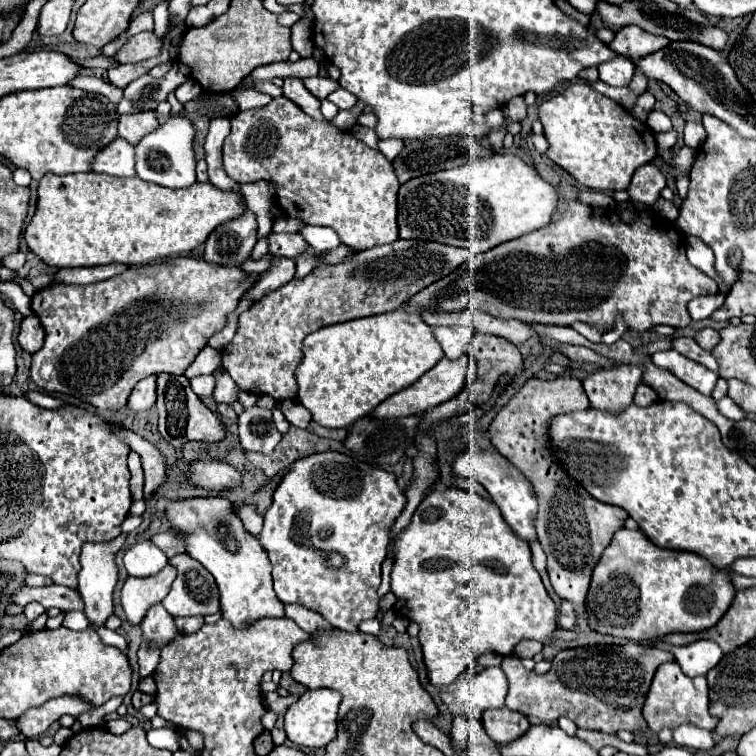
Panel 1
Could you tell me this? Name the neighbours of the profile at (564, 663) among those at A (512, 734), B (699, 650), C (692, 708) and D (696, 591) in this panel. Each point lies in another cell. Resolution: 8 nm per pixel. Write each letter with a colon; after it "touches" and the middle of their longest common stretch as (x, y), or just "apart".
A: touches (518, 712)
B: touches (667, 650)
C: touches (647, 693)
D: touches (637, 641)

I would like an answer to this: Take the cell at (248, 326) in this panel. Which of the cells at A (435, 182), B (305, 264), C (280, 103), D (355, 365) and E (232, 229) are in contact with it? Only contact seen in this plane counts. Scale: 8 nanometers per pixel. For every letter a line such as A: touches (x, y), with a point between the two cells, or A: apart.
A: touches (438, 242)
B: touches (306, 274)
C: touches (376, 246)
D: touches (328, 326)
E: apart

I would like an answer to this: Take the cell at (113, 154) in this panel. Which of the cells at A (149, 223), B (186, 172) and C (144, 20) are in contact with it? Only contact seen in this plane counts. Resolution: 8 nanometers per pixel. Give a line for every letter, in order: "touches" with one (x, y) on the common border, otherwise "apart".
A: touches (111, 175)
B: touches (134, 160)
C: apart

